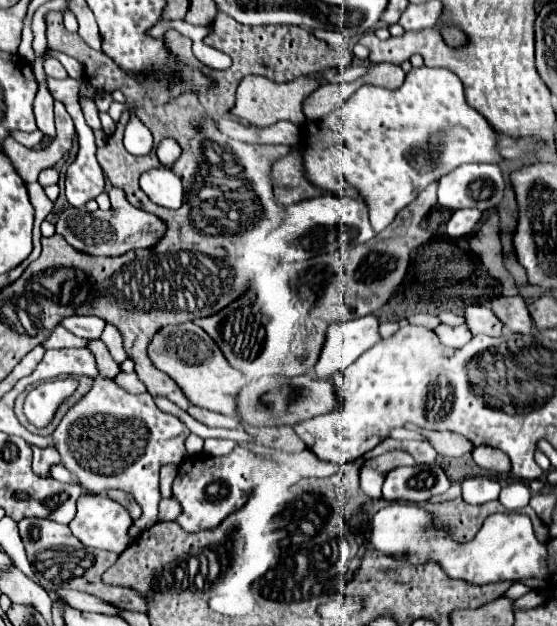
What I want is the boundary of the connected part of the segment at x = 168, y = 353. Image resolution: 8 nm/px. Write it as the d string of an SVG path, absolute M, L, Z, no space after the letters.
M182 323L160 329L148 347L148 357L160 371L168 373L180 385L184 395L196 407L240 419L236 409L236 399L238 391L246 385L246 379L238 369L226 363L226 357L222 355L220 347L198 325Z

